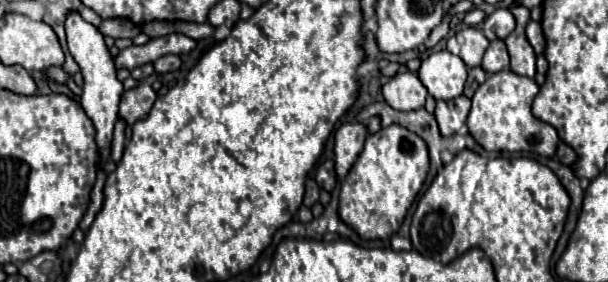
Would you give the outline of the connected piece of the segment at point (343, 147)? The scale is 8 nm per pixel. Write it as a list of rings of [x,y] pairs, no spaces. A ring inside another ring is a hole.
[[[344,123],[336,129],[334,153],[336,153],[338,179],[342,179],[348,173],[348,169],[352,167],[352,161],[356,161],[366,135],[368,135],[368,129],[362,123]]]

